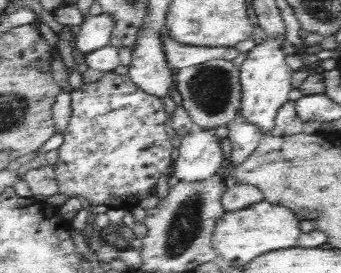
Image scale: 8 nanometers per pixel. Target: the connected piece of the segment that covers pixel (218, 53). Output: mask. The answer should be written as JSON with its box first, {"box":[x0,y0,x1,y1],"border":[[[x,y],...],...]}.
{"box":[164,33,239,71],"border":[[[168,33],[164,34],[165,48],[167,51],[167,59],[169,64],[175,71],[184,69],[185,67],[194,67],[202,65],[209,61],[232,61],[238,57],[239,51],[234,47],[219,48],[219,47],[190,47],[180,46]]]}

